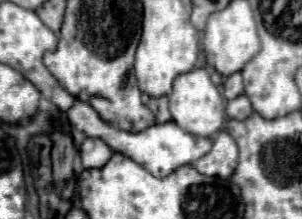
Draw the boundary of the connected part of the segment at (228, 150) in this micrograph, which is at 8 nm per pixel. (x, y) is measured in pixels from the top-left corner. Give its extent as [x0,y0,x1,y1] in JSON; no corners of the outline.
[192,130,238,178]

